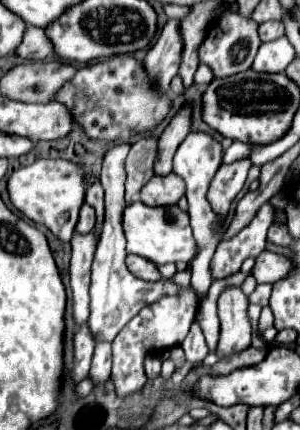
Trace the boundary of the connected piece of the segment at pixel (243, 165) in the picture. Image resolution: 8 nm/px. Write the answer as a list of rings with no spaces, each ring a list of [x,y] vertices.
[[[249,159],[235,161],[231,165],[221,165],[217,175],[213,177],[213,181],[209,185],[209,191],[207,191],[207,201],[211,203],[213,211],[219,215],[219,223],[217,225],[225,223],[233,199],[237,197],[237,193],[245,185],[249,167],[251,167]]]

